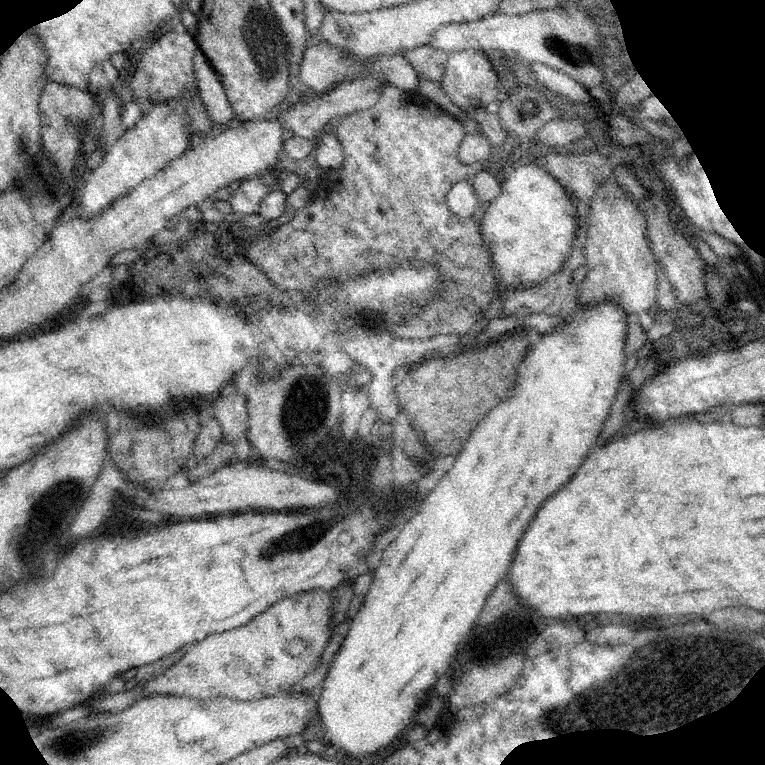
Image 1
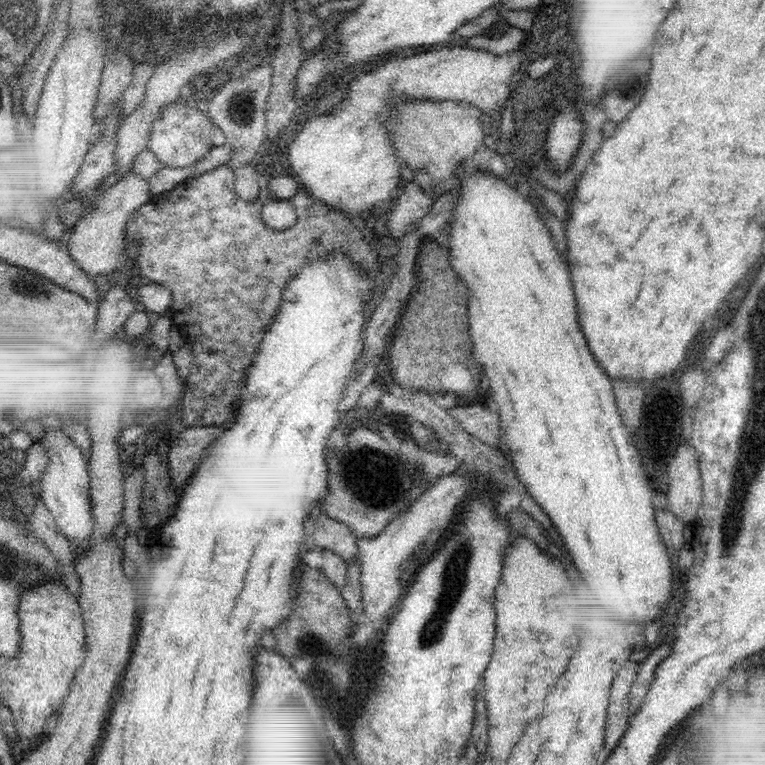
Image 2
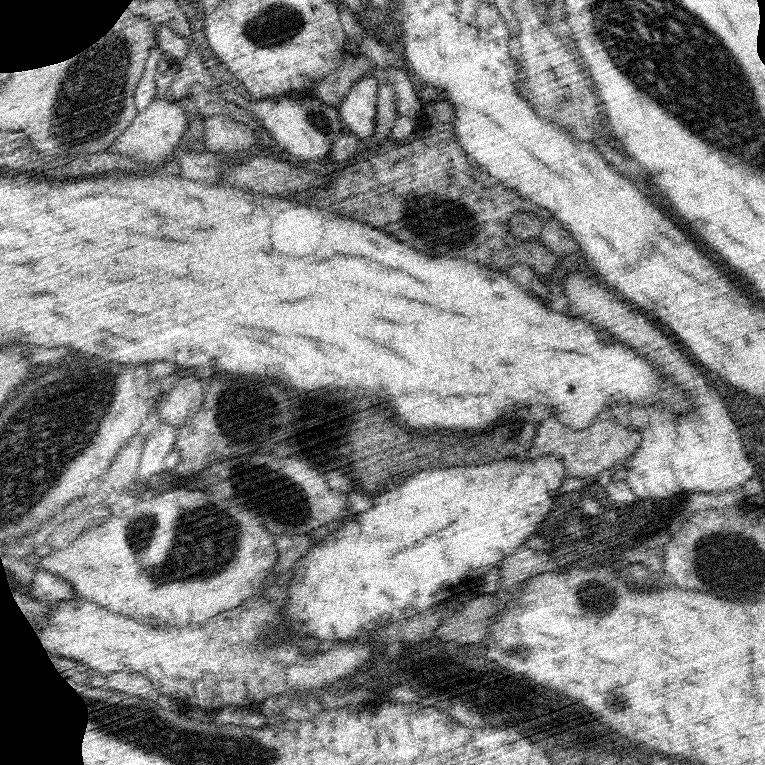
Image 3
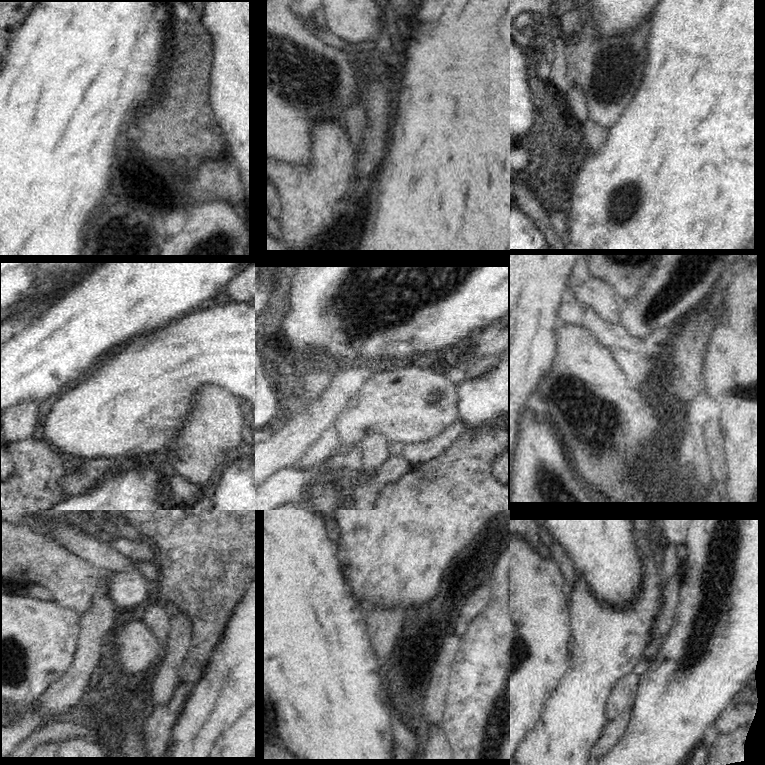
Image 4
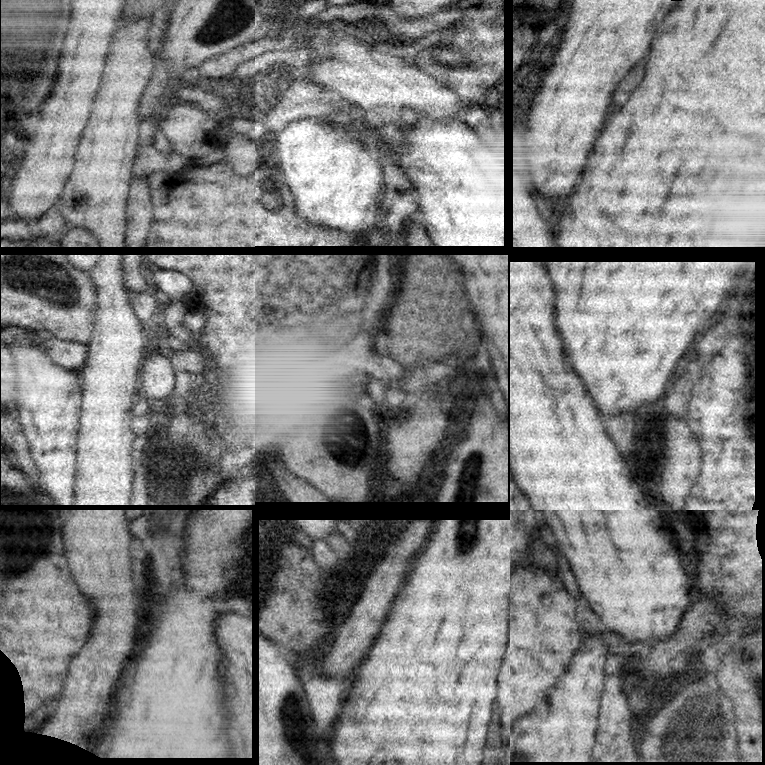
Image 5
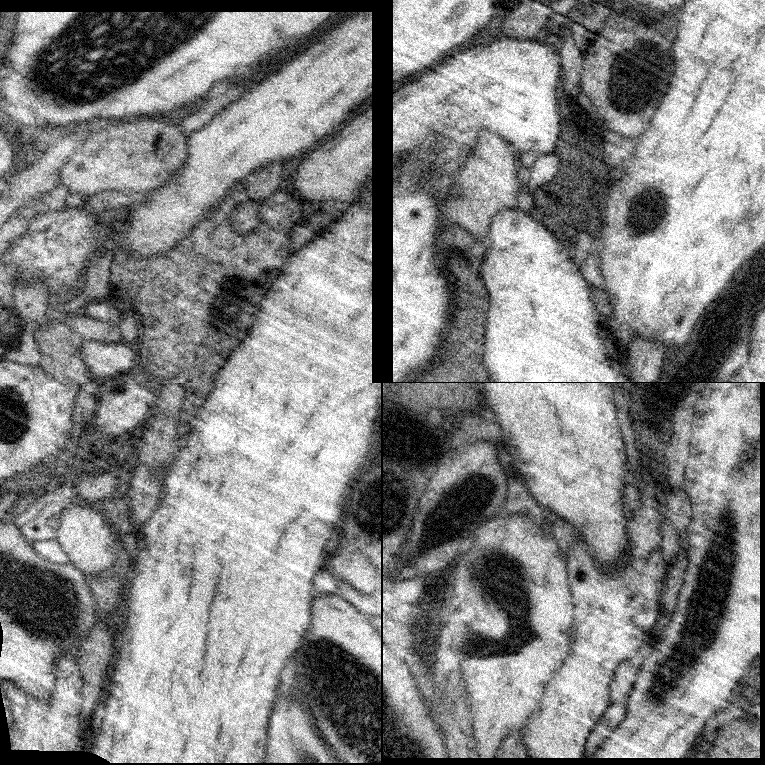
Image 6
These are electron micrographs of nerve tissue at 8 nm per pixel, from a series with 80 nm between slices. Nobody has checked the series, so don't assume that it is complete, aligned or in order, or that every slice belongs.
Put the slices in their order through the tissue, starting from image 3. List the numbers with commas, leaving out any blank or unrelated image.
3, 6, 4, 2, 1, 5

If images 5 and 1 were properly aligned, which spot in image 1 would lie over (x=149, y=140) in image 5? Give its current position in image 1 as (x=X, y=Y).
(x=439, y=57)

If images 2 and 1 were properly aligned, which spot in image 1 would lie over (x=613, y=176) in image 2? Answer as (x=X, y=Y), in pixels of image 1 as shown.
(x=684, y=452)

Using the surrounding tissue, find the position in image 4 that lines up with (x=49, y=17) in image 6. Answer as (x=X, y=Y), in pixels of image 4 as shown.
(x=312, y=272)

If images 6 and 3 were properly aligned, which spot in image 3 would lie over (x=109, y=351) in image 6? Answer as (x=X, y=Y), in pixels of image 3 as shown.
(x=372, y=117)

